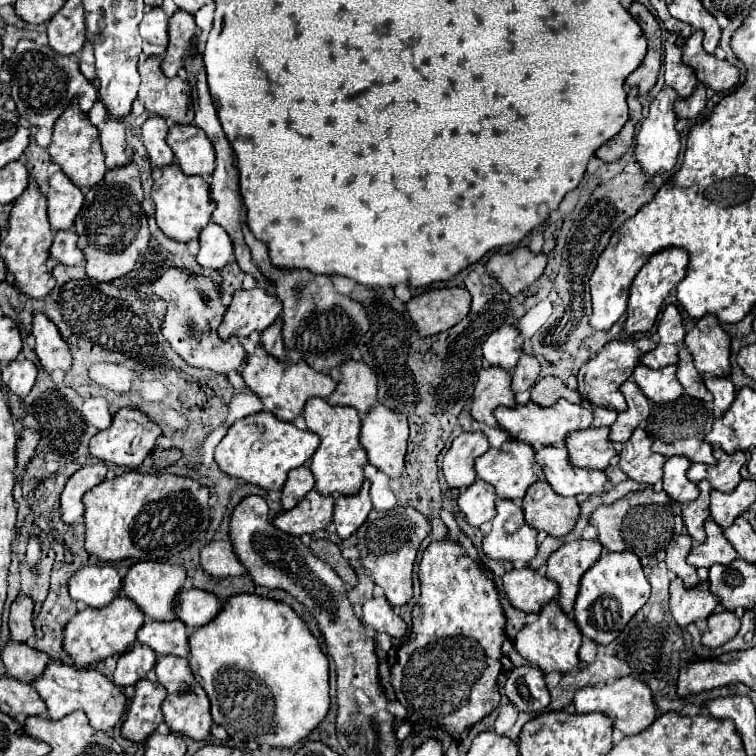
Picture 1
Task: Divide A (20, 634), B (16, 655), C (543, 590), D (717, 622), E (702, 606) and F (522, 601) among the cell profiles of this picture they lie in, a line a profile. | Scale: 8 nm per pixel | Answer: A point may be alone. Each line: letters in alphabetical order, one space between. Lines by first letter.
A
B
C F
D
E

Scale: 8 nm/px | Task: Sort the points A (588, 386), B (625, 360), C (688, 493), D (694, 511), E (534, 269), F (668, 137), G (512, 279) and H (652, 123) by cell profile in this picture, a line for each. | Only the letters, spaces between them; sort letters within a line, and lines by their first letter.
A B
C
D
E G
F H

